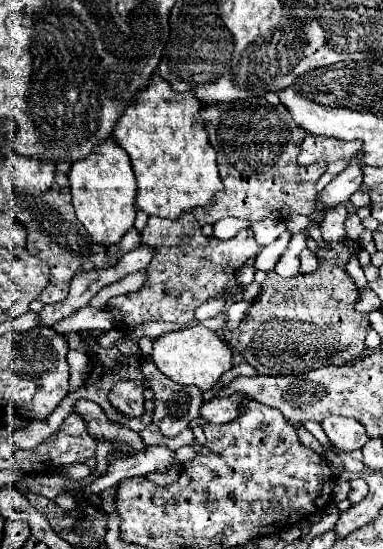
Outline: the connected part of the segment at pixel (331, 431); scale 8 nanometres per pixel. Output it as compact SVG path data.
M329 416L321 422L321 426L339 452L359 450L367 442L365 428L355 418Z

